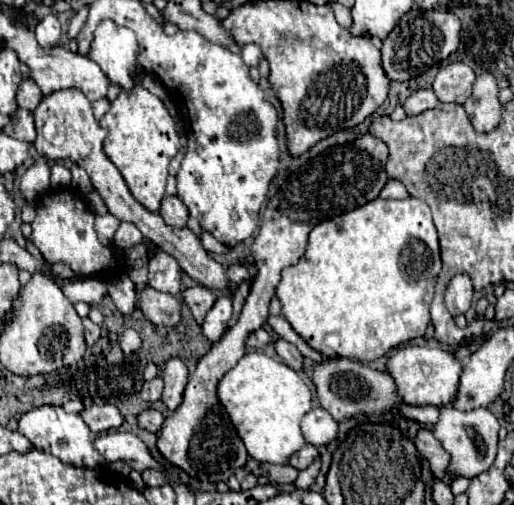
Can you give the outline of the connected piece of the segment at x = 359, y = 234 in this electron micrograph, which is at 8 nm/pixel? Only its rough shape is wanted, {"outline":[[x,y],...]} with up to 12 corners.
{"outline":[[369,201],[311,229],[281,315],[327,357],[425,335],[431,209]]}

